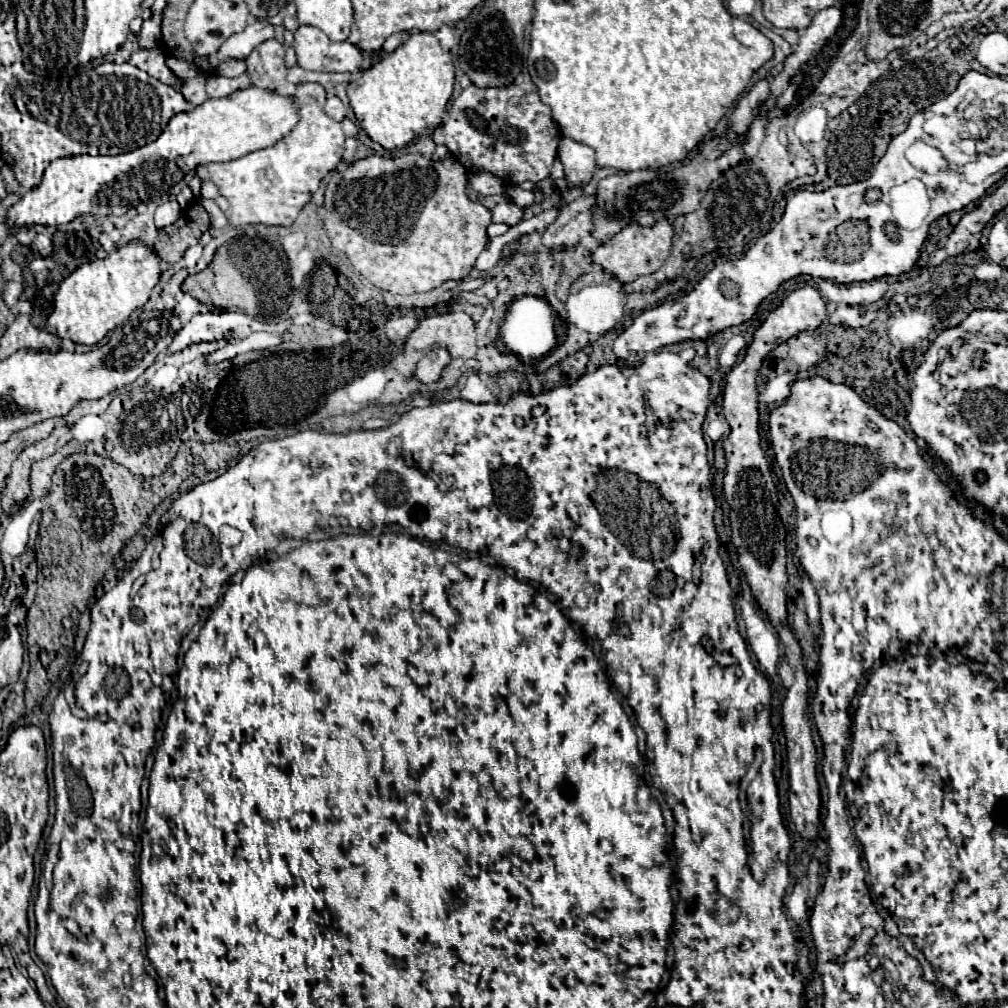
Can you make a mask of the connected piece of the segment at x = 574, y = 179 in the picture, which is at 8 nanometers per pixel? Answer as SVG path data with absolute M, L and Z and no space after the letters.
M563 137L557 149L557 155L563 161L565 181L569 189L583 187L591 181L595 171L595 151L591 147L571 141L569 137Z

